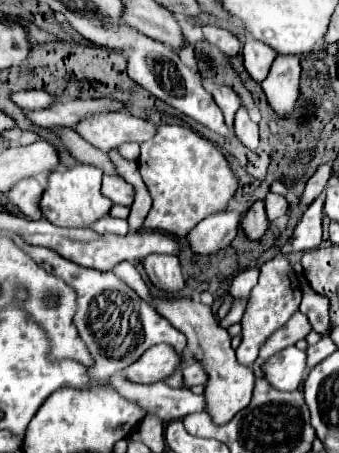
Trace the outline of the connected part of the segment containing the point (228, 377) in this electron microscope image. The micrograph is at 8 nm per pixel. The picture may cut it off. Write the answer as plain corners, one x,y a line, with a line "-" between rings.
123,261
113,269
115,275
119,275
121,281
125,281
141,299
145,299
147,303
151,303
159,315
167,317
167,321
179,329
181,333
185,333
187,337
187,349
195,355
197,361
201,361
205,365
205,371
209,375
207,387
205,387
205,397
207,397
207,413
213,417
213,421
217,425
223,425
227,421
233,419
233,415
237,415
241,409
245,409
251,401
251,391
253,391
253,369
237,363
235,359
235,351
231,349
231,335
219,327
217,319
211,313
209,305
197,303
191,297
175,297
175,299
155,299
149,291
149,287
145,285
143,277
139,275
139,271
133,267
133,263

